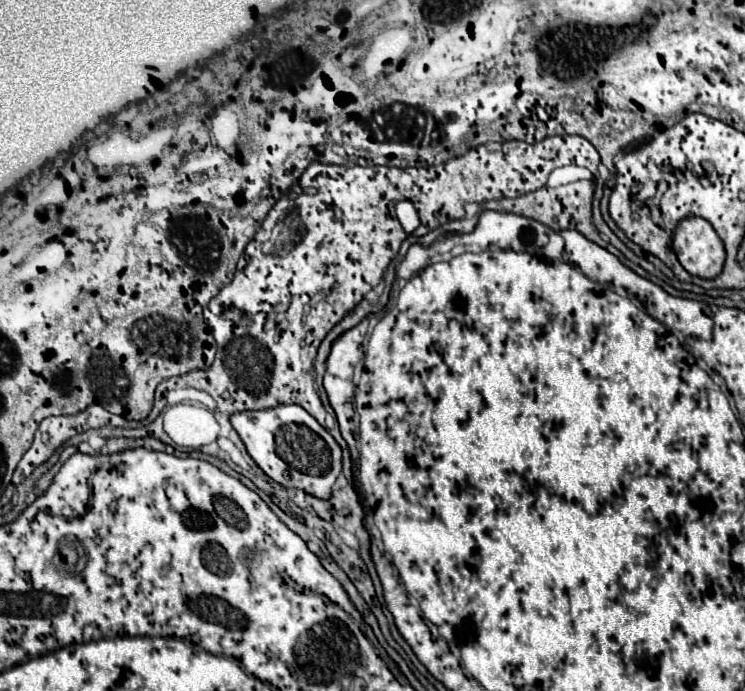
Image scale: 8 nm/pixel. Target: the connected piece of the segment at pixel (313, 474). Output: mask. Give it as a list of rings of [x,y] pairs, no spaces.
[[[278,405],[278,407],[262,409],[262,411],[242,411],[242,413],[234,413],[230,417],[230,423],[240,435],[242,443],[246,445],[248,455],[276,483],[284,485],[286,489],[302,489],[320,499],[330,497],[332,485],[342,471],[342,449],[334,441],[334,437],[306,409],[302,409],[300,405]]]

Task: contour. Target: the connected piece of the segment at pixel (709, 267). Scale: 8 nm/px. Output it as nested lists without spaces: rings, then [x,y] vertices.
[[[686,217],[676,225],[672,249],[690,275],[704,279],[720,275],[726,259],[720,237],[702,217]]]

